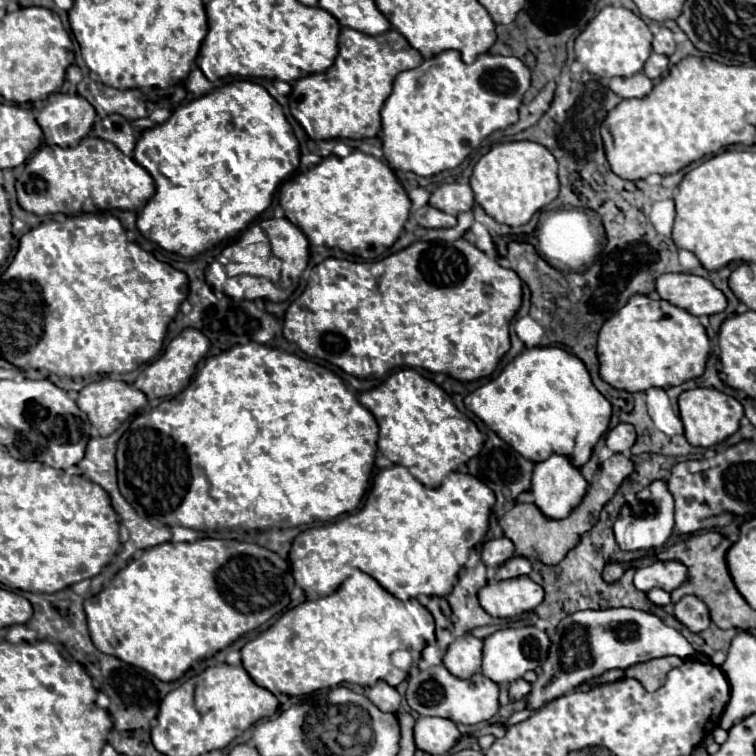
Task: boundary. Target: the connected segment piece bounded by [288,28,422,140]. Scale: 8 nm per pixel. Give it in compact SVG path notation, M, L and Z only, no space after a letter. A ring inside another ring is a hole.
M342 28L338 38L340 54L336 62L322 74L310 74L292 84L292 94L288 96L290 112L292 116L302 124L306 134L312 140L332 140L332 138L348 138L348 140L362 140L362 138L374 138L380 132L380 110L386 98L392 92L392 82L398 72L410 70L422 64L422 56L418 50L414 50L408 40L396 32L394 28L380 36L366 36L352 28Z

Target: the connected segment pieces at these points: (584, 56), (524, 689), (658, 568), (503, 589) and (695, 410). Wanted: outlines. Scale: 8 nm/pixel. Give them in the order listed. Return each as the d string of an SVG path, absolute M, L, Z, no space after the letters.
M606 6L600 10L586 30L576 38L574 42L574 52L576 60L584 64L584 68L600 78L614 78L614 76L632 76L642 70L644 62L648 60L652 48L652 32L644 24L642 18L638 18L634 12L628 8L616 8L616 6Z
M518 678L510 684L508 692L510 692L510 700L524 700L530 692L530 684L524 678Z
M656 560L650 566L638 568L638 572L634 574L634 586L642 592L648 592L652 588L662 588L666 592L672 592L686 580L688 580L688 568L676 560L668 562Z
M528 576L488 582L480 594L482 608L494 618L514 618L534 610L544 600L544 590Z
M694 388L682 392L678 398L678 408L680 408L686 440L692 446L702 446L702 448L710 448L714 444L720 444L728 436L732 436L740 426L740 418L744 416L744 408L736 398L718 392L714 388Z

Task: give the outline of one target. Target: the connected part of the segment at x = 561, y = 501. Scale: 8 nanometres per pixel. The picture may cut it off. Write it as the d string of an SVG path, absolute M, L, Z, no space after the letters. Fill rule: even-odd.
M550 456L548 460L544 462L538 462L534 466L534 472L532 472L532 496L534 496L534 504L538 506L538 510L546 516L546 518L552 518L552 520L558 520L558 518L566 518L584 498L586 494L586 480L580 472L580 468L572 466L568 462L568 458L564 456Z

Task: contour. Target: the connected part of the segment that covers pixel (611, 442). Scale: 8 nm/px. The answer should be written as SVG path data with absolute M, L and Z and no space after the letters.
M618 424L614 430L608 432L606 436L606 446L614 452L614 454L622 454L628 452L636 442L636 432L632 424Z

